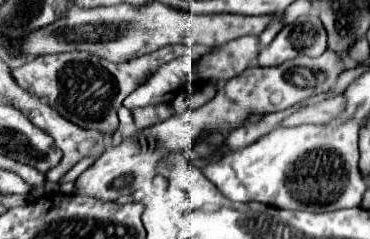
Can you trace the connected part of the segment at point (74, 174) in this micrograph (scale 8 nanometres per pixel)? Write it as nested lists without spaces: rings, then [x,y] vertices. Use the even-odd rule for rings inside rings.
[[[94,158],[80,160],[80,162],[78,162],[78,164],[76,164],[76,166],[74,166],[74,168],[72,168],[72,170],[70,170],[70,172],[68,172],[64,178],[62,178],[62,182],[72,182],[72,180],[76,180],[76,178],[78,178],[78,176],[80,176],[80,174],[86,170],[86,168],[90,168],[92,160],[94,160]]]

